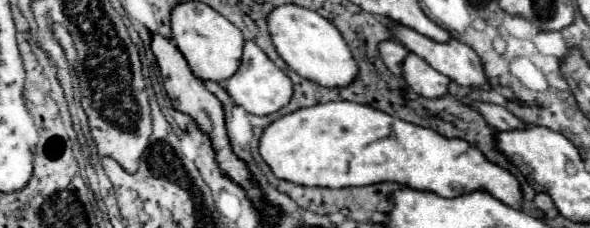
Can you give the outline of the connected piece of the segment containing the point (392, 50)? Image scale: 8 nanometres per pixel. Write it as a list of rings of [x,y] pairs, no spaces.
[[[383,41],[379,45],[379,53],[381,53],[385,65],[391,69],[391,73],[401,77],[401,73],[403,73],[401,67],[403,67],[403,59],[407,55],[407,49],[401,43],[395,43],[395,41]]]

